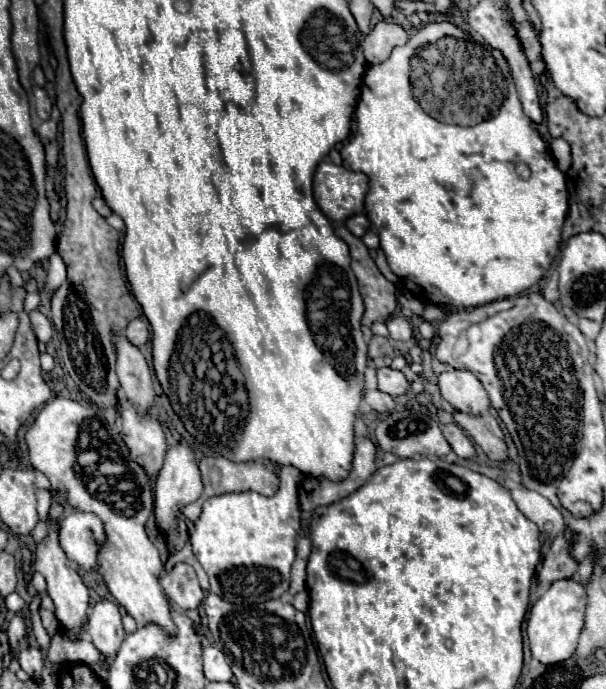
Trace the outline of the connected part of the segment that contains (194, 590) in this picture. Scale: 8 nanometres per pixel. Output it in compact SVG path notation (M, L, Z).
M176 564L170 574L160 578L160 584L164 588L164 594L182 610L198 608L204 600L196 572L188 564Z

